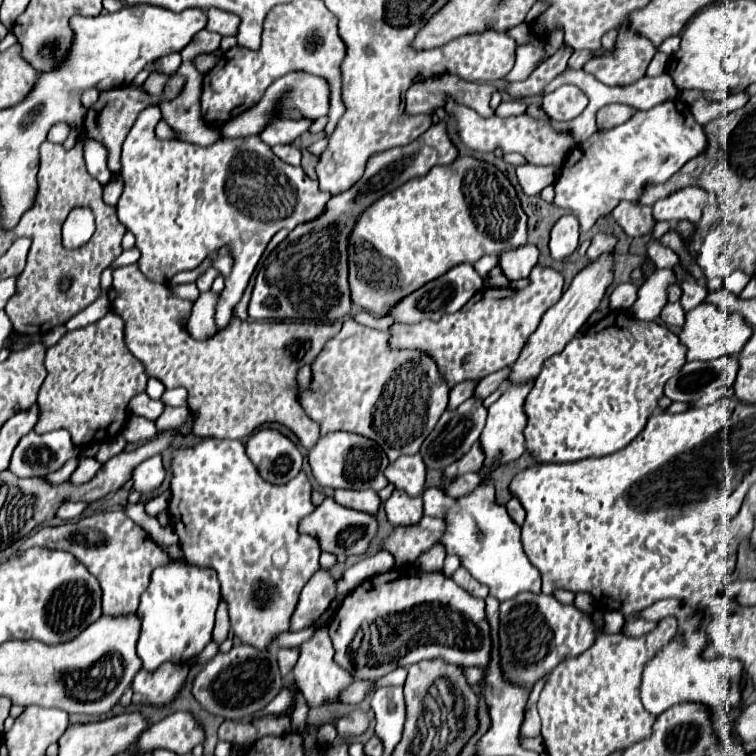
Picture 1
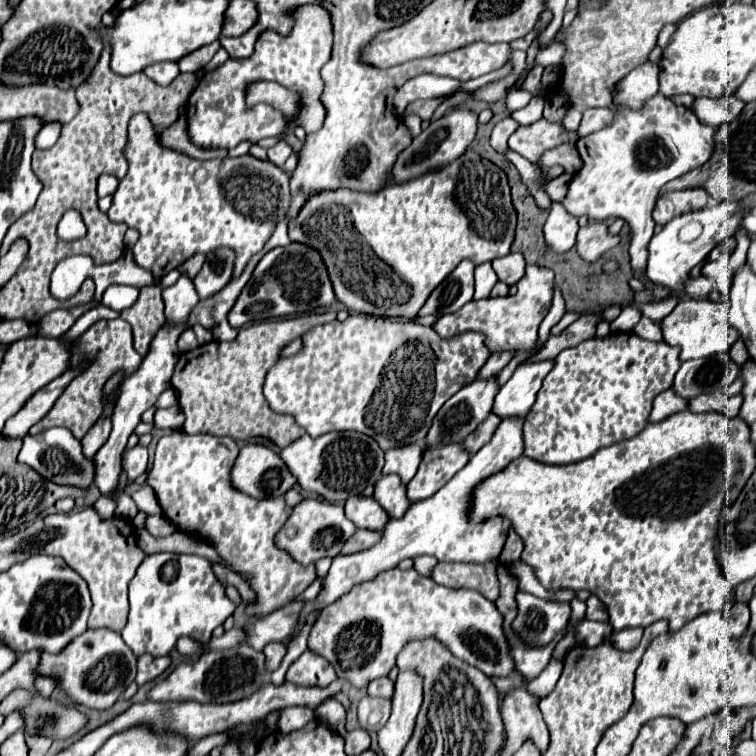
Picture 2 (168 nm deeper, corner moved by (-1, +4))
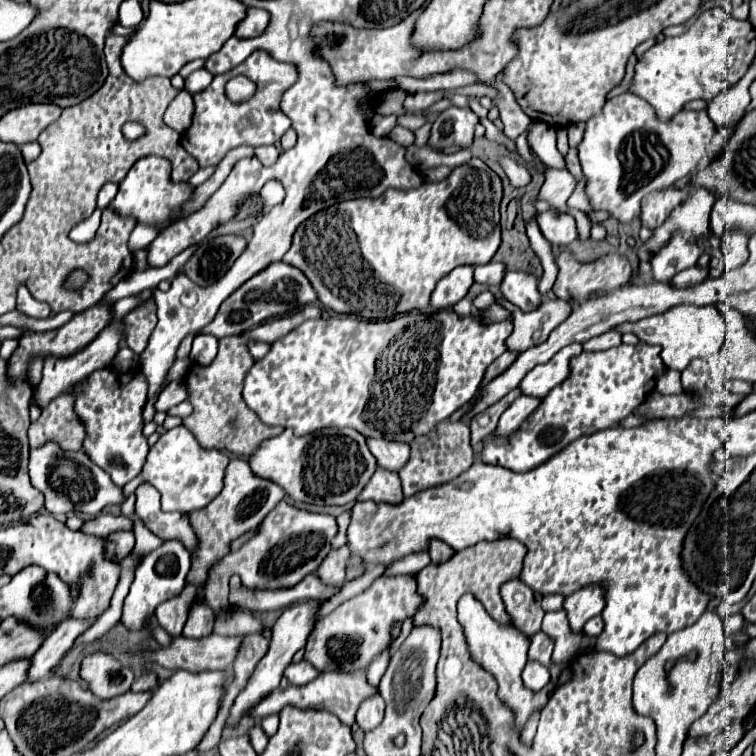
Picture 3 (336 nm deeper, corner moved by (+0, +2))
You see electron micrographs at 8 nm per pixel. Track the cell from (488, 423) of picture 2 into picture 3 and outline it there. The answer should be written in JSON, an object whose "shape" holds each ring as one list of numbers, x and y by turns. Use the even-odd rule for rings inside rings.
{"shape":[[516,387,516,389,512,389,508,395,504,395,498,403,494,403,492,407,488,407,486,411,482,411,480,415,476,415,476,417,472,419,470,429,472,429,472,447,474,447,474,451,480,451,482,439,484,439,486,435,494,433,500,415,502,415,502,413,506,411,506,407,508,407,514,399,518,399,520,395,522,395,522,391]]}

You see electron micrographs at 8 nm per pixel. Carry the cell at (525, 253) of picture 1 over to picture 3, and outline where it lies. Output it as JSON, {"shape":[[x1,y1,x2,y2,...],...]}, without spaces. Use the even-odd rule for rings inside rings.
{"shape":[[486,263,474,269,474,281,480,285,500,285,502,279,504,279,502,263]]}

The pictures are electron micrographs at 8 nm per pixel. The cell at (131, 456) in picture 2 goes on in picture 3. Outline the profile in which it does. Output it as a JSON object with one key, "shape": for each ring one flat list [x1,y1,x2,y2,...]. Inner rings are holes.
{"shape":[[112,367,98,369,84,381,70,387,66,393,74,395,74,411,86,431,82,443,84,453,92,459,92,463,108,471,110,479,118,487,124,487,142,471,148,455,148,443,142,435,142,409,148,401,148,383,140,367,130,371,116,371]]}

